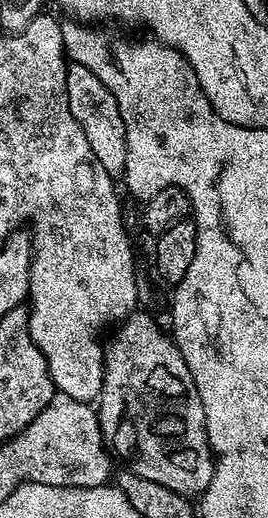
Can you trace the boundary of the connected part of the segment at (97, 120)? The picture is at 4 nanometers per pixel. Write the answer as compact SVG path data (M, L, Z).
M77 62L69 63L66 78L67 100L70 101L70 112L78 126L85 133L94 156L110 177L121 179L126 164L126 130L121 110L114 94L90 71Z

